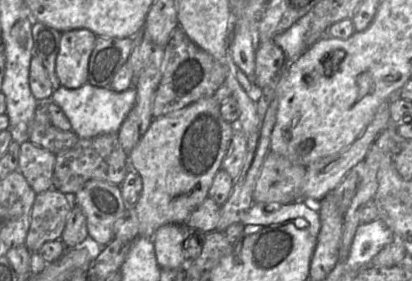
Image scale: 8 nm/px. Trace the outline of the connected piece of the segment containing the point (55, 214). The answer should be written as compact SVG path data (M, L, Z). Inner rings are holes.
M54 187L36 194L25 241L31 253L38 251L48 241L61 239L72 206L71 196Z

